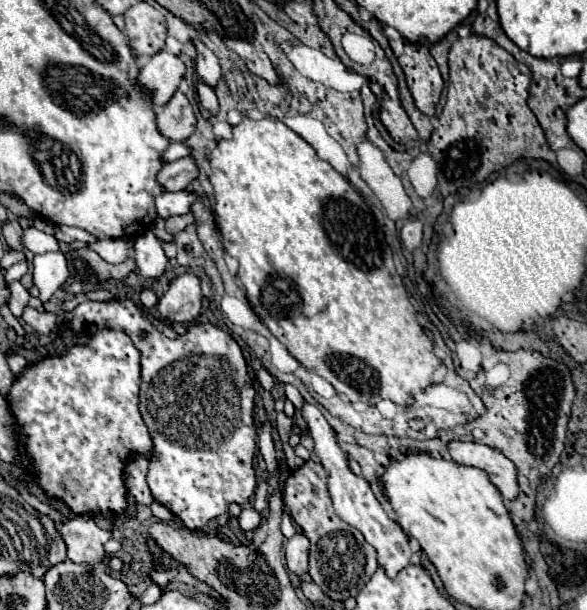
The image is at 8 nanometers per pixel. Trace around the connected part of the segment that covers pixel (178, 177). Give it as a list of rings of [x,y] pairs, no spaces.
[[[184,157],[174,163],[164,165],[160,169],[156,181],[158,181],[158,185],[162,185],[164,191],[182,191],[192,179],[196,179],[196,175],[198,175],[198,167],[196,167],[194,159]]]

